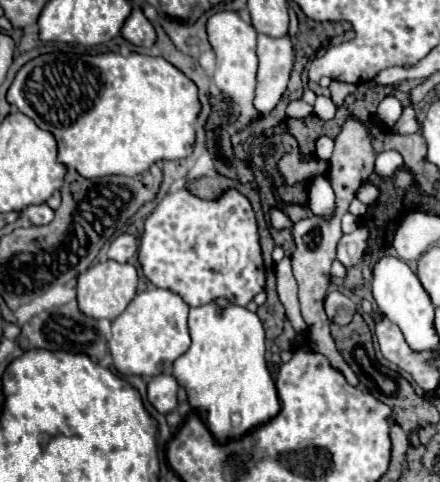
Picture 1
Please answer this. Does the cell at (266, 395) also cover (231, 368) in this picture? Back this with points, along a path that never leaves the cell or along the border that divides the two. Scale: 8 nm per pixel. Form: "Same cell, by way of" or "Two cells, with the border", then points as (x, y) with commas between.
Same cell, by way of (247, 386)

